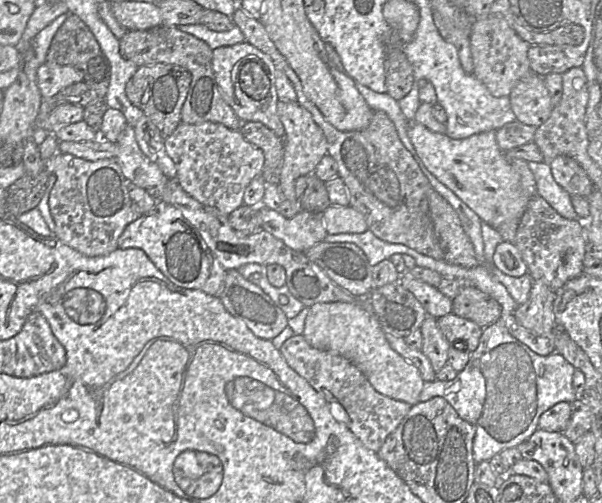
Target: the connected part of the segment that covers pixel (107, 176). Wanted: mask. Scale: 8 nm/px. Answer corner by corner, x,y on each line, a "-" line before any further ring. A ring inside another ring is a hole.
61,152
45,161
45,169
55,175
49,209
56,224
54,235
64,244
88,257
107,255
118,249
118,239
126,226
142,214
129,197
129,182
116,160
87,161

